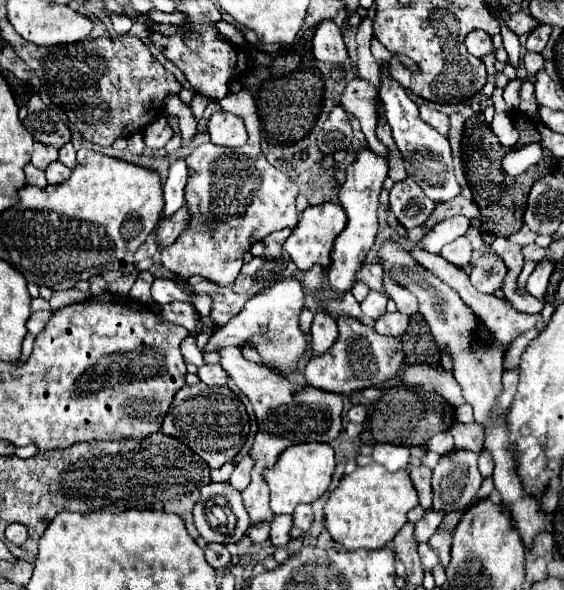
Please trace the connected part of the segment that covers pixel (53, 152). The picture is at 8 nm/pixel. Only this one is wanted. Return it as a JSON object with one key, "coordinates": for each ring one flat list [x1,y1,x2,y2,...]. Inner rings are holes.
{"coordinates":[[35,141,35,145,33,145,33,159,31,159,31,163,33,163,35,167,44,170,47,165,49,165,51,161,55,161,55,159,58,159,58,149]]}

